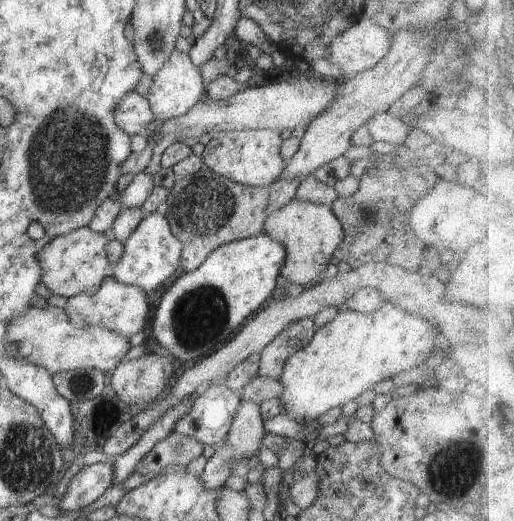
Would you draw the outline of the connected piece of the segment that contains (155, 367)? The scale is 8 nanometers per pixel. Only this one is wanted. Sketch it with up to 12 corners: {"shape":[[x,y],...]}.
{"shape":[[149,353],[117,364],[107,381],[123,403],[163,394],[169,359]]}

